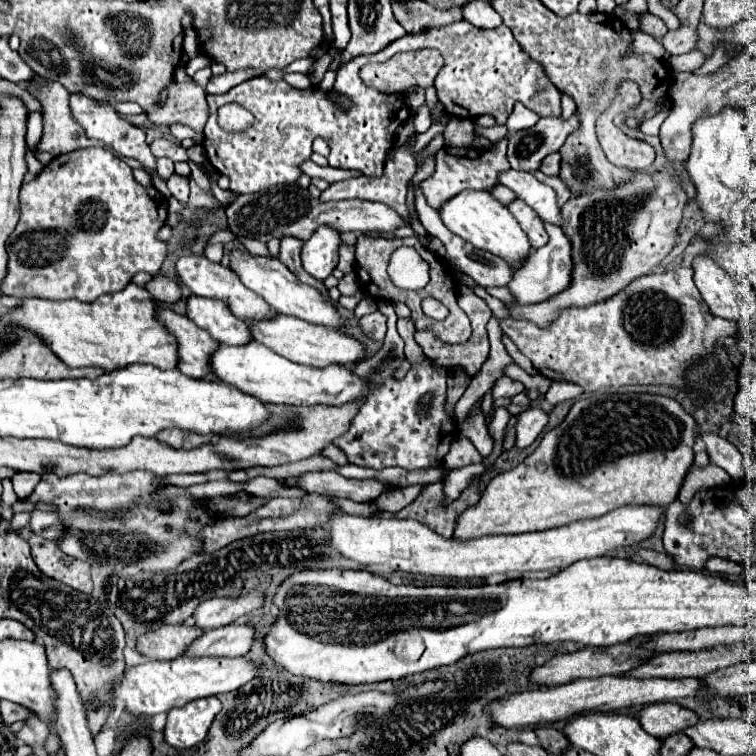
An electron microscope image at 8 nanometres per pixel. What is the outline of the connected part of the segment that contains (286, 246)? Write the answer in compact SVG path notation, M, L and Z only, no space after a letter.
M283 236L283 238L281 238L281 248L279 248L279 260L283 260L283 264L287 264L287 268L289 268L301 282L317 288L317 290L331 302L325 284L323 284L321 280L313 280L313 276L303 270L303 264L301 264L301 246L303 246L303 240L297 240L297 238L293 238L293 236Z

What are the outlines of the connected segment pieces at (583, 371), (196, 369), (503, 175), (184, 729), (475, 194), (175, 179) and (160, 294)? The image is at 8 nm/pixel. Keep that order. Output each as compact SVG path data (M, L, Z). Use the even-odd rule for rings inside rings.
M673 268L663 274L641 276L611 300L587 308L563 310L555 326L545 330L527 320L513 318L501 322L501 328L519 348L519 352L533 362L537 372L549 380L573 382L581 386L585 394L627 384L669 384L683 388L681 374L685 364L709 354L715 342L727 336L735 336L737 332L737 326L733 326L731 320L711 316L707 304L699 300L699 290L693 284L693 268Z
M157 304L155 312L157 320L171 332L177 342L177 368L187 376L211 380L211 372L207 372L207 356L213 352L217 340L195 326L187 316L175 314L167 306Z
M507 170L499 172L499 182L511 188L517 198L529 204L545 222L561 224L561 210L557 206L557 194L551 186L539 182L533 174L523 170Z
M199 698L183 708L171 710L167 714L165 742L173 748L191 748L207 736L207 730L221 710L221 702L211 698Z
M463 190L457 196L445 200L437 210L443 224L465 242L473 244L479 250L489 250L497 256L503 256L513 268L519 268L519 262L529 256L531 246L527 236L523 234L519 222L511 216L511 212L497 202L489 192L483 190Z
M174 173L169 180L167 180L167 188L172 196L175 196L179 202L185 203L189 199L190 185L189 177L180 176Z
M155 276L147 286L145 286L157 300L161 302L175 302L181 298L181 288L177 282L165 278L165 276Z

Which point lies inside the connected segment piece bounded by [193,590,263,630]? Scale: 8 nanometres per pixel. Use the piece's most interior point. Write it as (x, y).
(216, 612)

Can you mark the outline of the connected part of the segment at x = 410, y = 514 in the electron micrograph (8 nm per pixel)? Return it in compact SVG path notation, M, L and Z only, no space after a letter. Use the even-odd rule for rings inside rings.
M473 478L471 484L461 492L457 500L451 504L445 504L445 492L443 492L445 482L435 482L435 484L425 484L421 494L403 510L393 512L395 518L413 518L425 526L429 526L433 532L437 532L443 538L453 536L453 524L455 516L463 512L463 508L477 504L479 500L479 478Z

